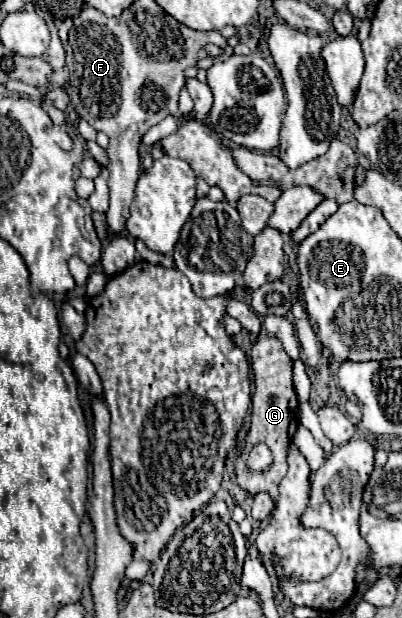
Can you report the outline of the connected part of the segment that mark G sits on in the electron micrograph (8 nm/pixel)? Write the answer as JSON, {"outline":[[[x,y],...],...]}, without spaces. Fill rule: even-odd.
{"outline":[[[260,333],[258,337],[252,337],[252,351],[250,351],[250,373],[254,381],[254,395],[252,395],[252,419],[250,429],[244,439],[244,447],[240,455],[234,459],[234,473],[236,481],[242,489],[246,489],[250,495],[256,495],[260,491],[266,491],[274,501],[278,499],[278,485],[284,479],[288,465],[286,465],[286,453],[292,441],[292,435],[298,427],[298,397],[292,385],[292,361],[280,349],[280,343],[274,337],[268,337],[266,333]],[[256,443],[266,443],[274,455],[274,463],[266,473],[248,473],[244,469],[244,461],[248,457],[248,451]]]}

